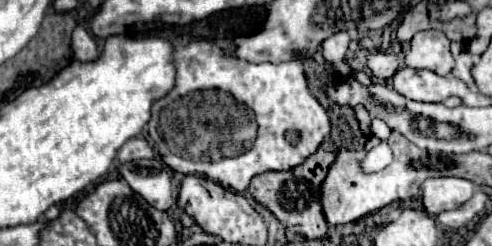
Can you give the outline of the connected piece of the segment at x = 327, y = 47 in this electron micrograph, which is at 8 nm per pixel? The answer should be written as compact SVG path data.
M337 32L331 38L323 40L321 50L323 50L323 58L331 64L331 68L335 72L341 72L343 76L351 74L349 66L345 64L345 54L347 54L347 44L349 44L349 34L347 32Z

